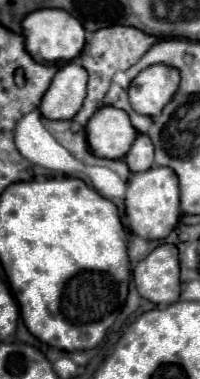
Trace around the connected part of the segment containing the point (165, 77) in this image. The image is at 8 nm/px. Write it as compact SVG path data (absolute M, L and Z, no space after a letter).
M150 65L140 71L128 87L130 105L136 113L156 117L172 99L180 83L180 73L168 65Z

